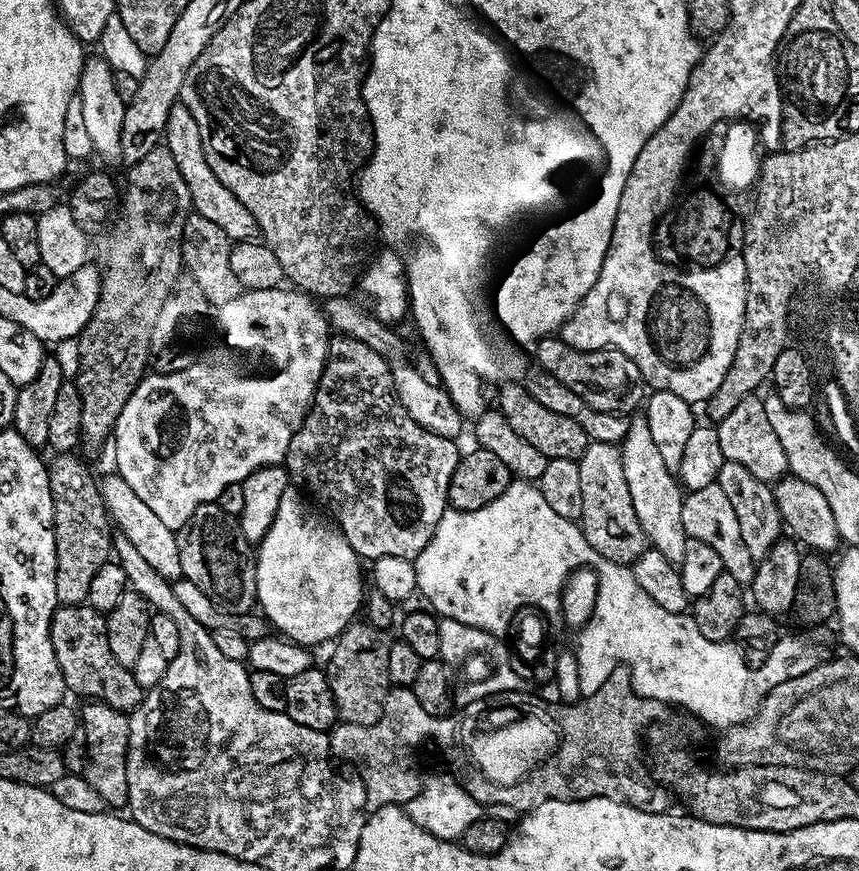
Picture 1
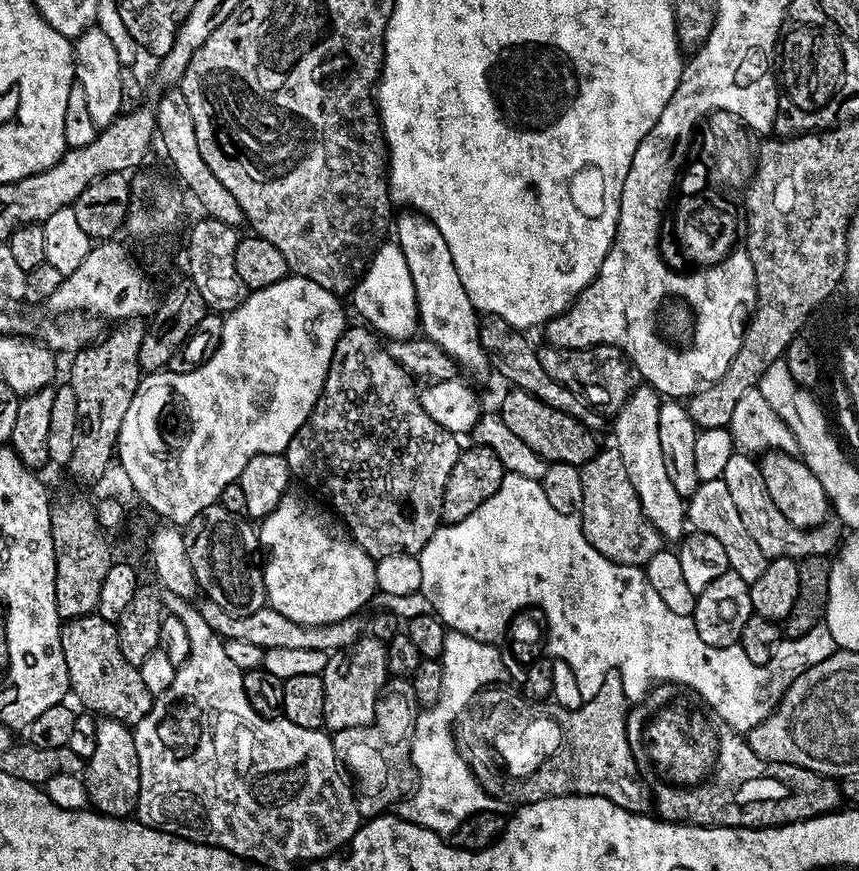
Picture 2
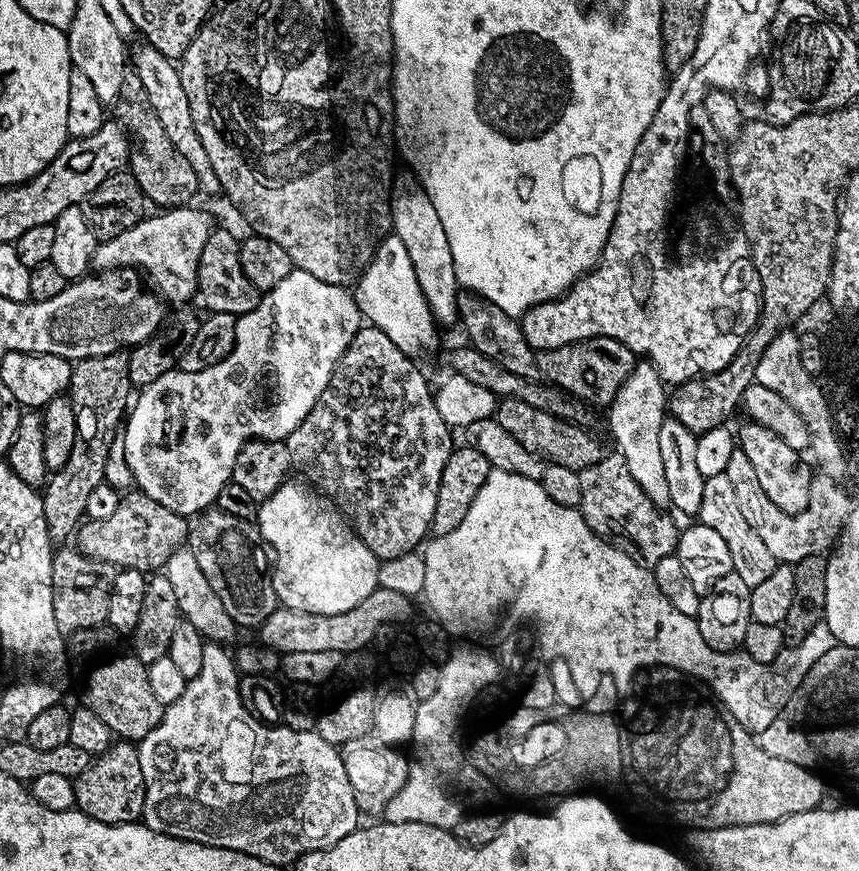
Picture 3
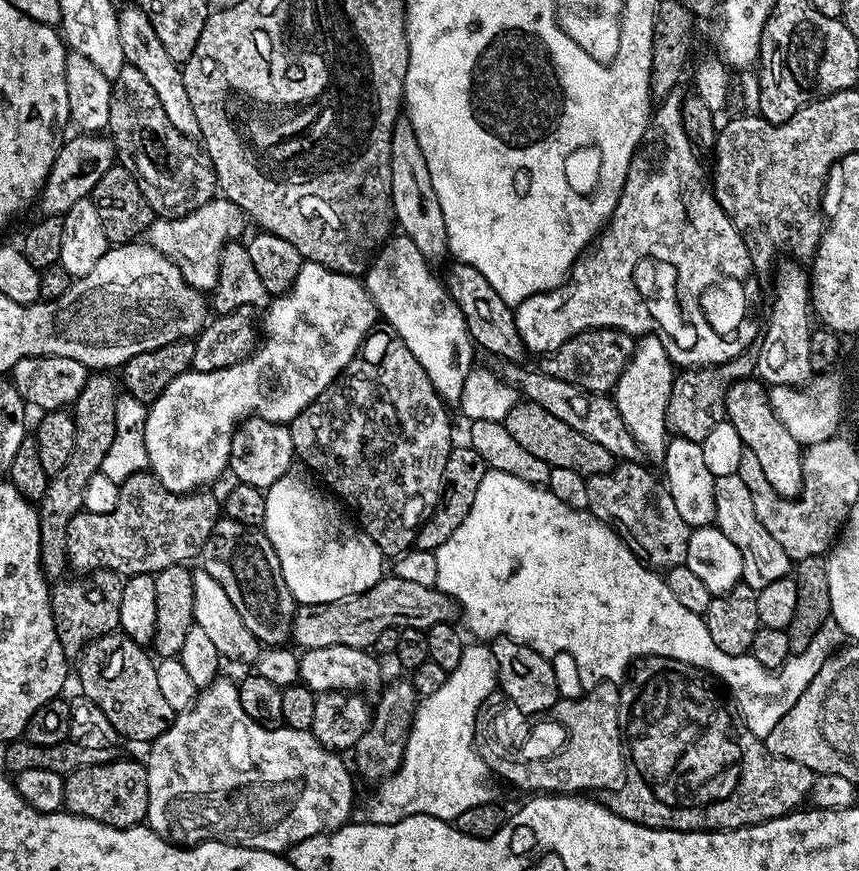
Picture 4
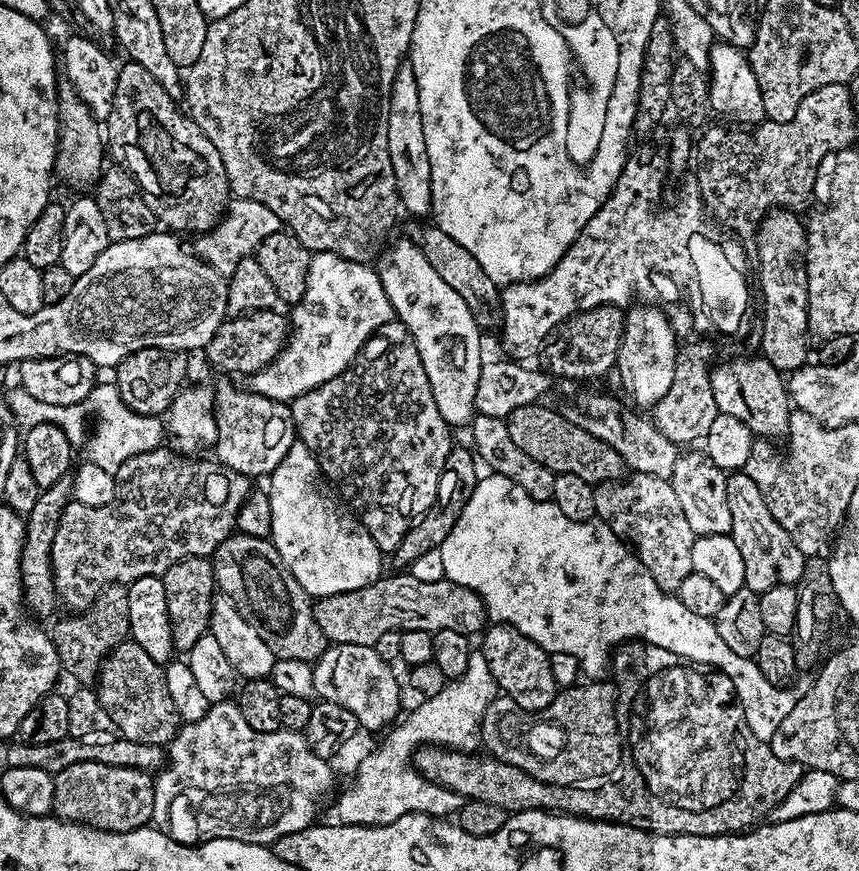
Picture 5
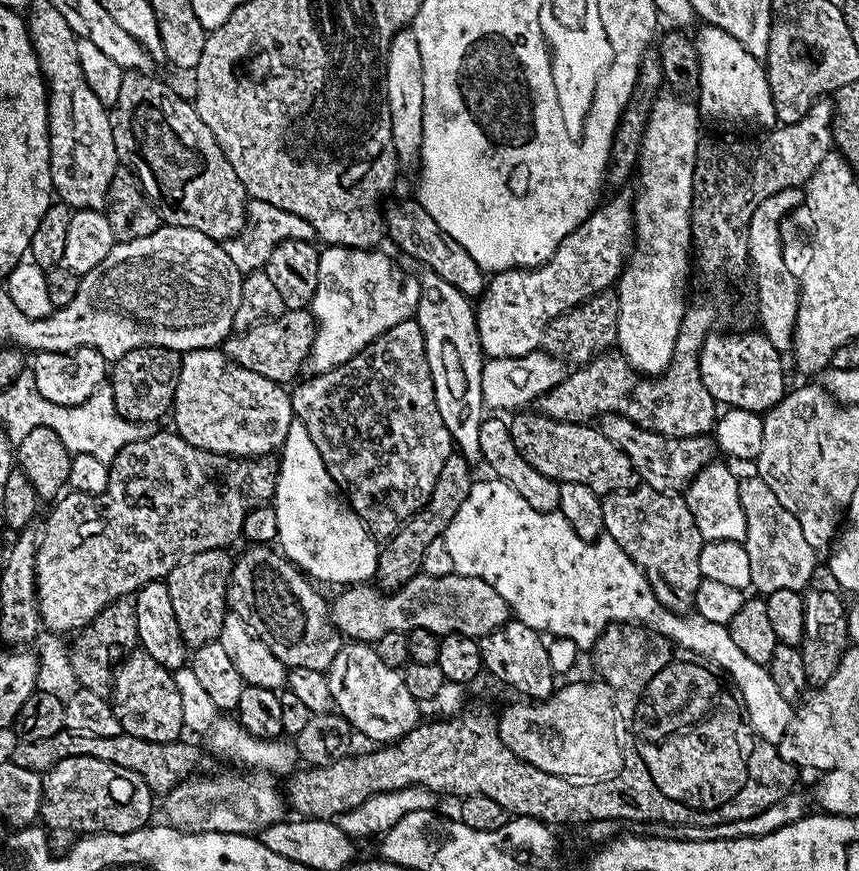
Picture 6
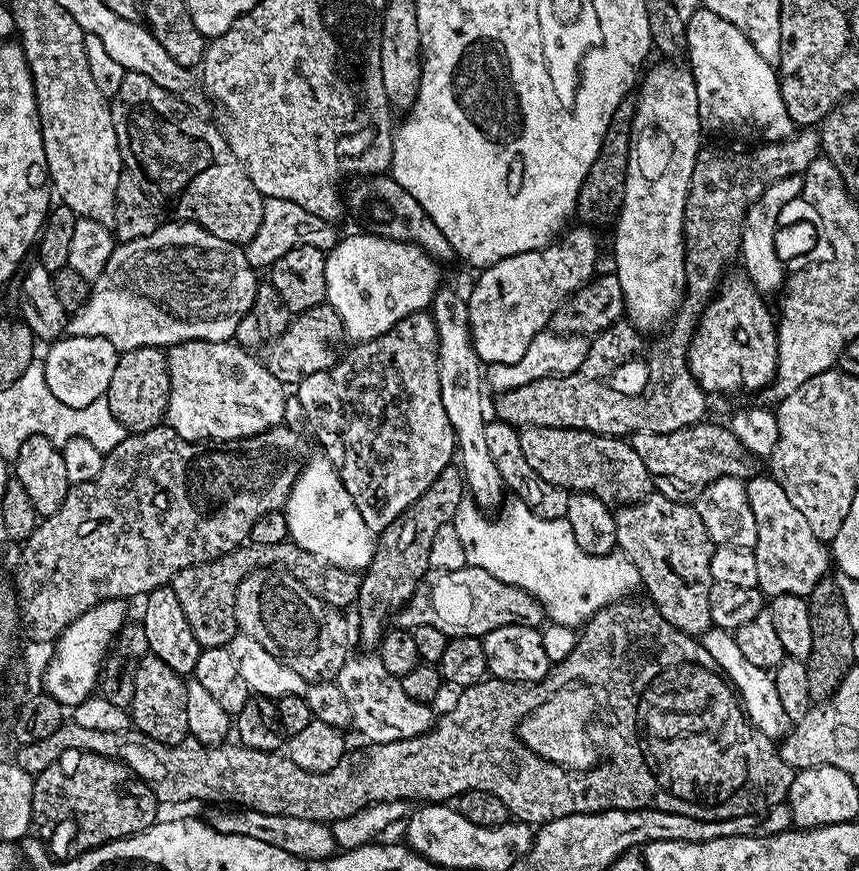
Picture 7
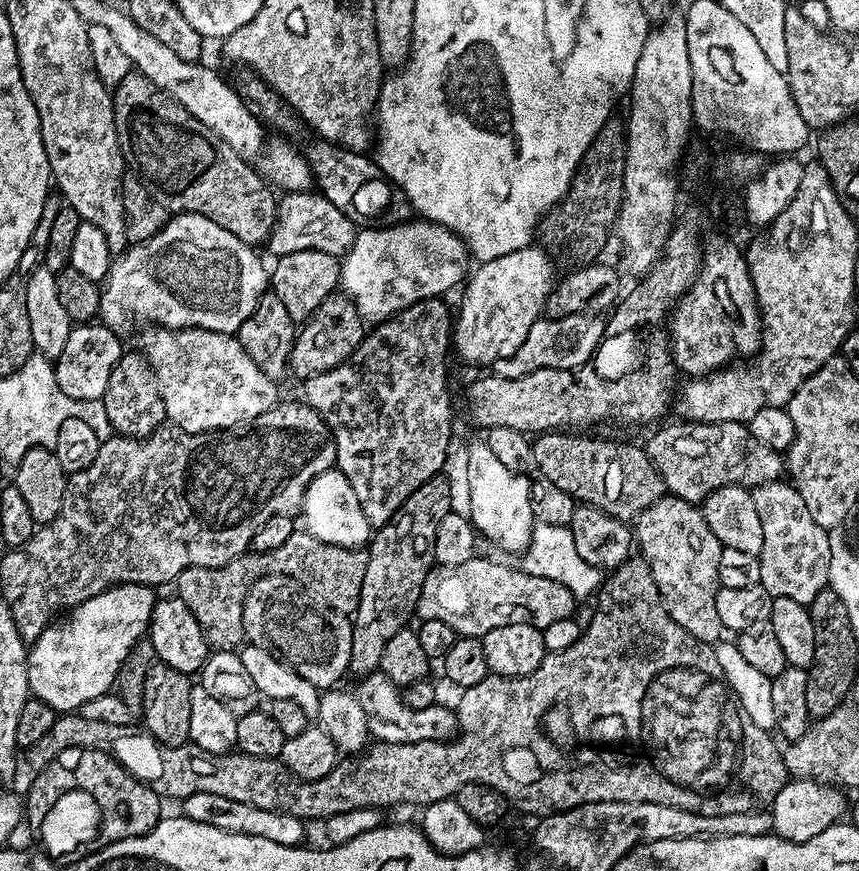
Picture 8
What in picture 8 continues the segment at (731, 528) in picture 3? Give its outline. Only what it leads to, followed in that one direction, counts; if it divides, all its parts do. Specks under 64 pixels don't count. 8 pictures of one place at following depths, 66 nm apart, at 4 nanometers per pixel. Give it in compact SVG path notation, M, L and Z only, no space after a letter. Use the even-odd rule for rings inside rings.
M788 482L759 485L751 489L758 518L762 522L762 550L759 554L761 580L759 587L775 598L794 598L809 605L820 591L828 587L831 566L829 529L818 526L802 502L802 494Z

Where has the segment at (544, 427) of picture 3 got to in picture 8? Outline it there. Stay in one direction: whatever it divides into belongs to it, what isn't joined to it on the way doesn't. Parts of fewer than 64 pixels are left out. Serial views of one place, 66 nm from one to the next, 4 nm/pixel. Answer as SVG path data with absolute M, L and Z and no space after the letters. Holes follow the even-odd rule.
M572 430L539 433L532 440L534 462L558 490L566 490L573 500L597 508L625 522L635 521L658 498L666 494L663 478L638 443L599 440L596 436L575 436Z

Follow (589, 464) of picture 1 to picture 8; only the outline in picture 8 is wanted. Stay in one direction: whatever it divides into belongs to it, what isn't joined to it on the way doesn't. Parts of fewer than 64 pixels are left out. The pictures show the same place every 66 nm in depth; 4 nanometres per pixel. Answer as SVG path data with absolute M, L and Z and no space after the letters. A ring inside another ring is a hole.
M665 494L654 502L654 506L647 508L634 521L634 544L639 555L650 566L652 581L658 586L658 600L664 609L694 638L704 644L715 645L725 635L726 629L722 626L722 618L718 618L718 602L716 595L721 588L719 578L719 560L722 558L724 545L714 538L714 530L706 526L703 511L695 503L684 501L678 496Z

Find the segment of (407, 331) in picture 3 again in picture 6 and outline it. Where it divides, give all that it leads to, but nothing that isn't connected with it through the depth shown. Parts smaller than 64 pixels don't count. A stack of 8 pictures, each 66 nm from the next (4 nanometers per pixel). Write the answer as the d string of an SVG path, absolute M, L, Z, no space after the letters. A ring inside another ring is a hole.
M425 271L423 275L424 280L419 281L420 301L416 304L414 319L426 342L438 414L442 414L442 422L446 422L459 455L476 462L480 460L478 432L486 419L482 398L482 366L486 357L476 329L476 310L469 297L450 286L450 282L438 278L438 274Z

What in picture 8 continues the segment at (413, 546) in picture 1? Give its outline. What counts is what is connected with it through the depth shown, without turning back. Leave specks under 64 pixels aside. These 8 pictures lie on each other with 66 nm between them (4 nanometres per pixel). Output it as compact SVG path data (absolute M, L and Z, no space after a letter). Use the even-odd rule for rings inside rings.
M440 298L419 300L396 313L395 316L391 316L389 320L379 321L373 327L376 329L373 332L371 329L365 335L363 342L354 350L354 354L349 360L339 364L337 368L332 368L329 372L317 372L316 375L307 377L303 381L303 399L327 422L328 428L332 431L332 441L336 443L335 467L339 468L342 474L346 474L350 486L354 486L354 494L358 494L362 514L366 514L369 525L373 529L382 527L400 509L402 502L406 502L406 498L410 498L410 494L414 494L414 490L418 490L418 486L422 486L422 482L445 471L444 463L448 460L448 443L452 440L452 400L448 397L447 388L448 350L450 354L450 349L454 344L454 312L453 309L448 309L443 304L444 302Z

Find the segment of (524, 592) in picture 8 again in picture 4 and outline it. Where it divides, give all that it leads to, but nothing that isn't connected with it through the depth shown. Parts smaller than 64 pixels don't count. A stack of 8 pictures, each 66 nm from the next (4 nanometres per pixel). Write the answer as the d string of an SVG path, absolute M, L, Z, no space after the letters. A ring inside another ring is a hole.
M395 574L385 575L369 592L357 596L347 596L344 600L329 604L302 604L296 609L292 620L293 641L301 644L301 649L325 648L326 646L354 646L371 649L372 643L382 630L389 628L419 628L427 630L436 623L449 623L458 612L451 596L439 588L418 586L418 582L406 582Z

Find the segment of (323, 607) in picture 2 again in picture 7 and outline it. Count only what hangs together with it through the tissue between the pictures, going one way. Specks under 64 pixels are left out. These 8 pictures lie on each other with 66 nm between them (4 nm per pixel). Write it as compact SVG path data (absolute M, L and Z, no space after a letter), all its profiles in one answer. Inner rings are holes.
M317 454L309 464L307 461L301 467L300 477L294 482L288 495L288 502L282 511L284 517L288 519L288 534L291 543L314 554L326 564L353 570L367 568L376 549L374 533L366 526L366 522L362 522L362 514L358 514L358 506L354 506L354 498L350 498L350 490L346 490L346 486L342 486L342 478L336 472L336 467L328 461L327 456Z

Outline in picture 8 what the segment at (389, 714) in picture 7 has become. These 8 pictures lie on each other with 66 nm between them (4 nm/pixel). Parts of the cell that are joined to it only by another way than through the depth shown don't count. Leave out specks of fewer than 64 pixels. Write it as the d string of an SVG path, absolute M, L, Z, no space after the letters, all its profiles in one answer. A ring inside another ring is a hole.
M371 672L359 684L360 689L355 689L354 695L368 719L368 731L377 741L405 744L423 740L451 740L457 735L456 714L451 707L443 708L440 702L426 706L426 710L414 710L406 706L400 697L400 688L384 672Z

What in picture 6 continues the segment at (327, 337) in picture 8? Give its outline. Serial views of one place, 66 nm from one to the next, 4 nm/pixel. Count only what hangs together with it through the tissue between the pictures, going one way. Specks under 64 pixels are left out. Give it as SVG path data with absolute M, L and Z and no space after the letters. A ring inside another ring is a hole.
M286 310L281 316L261 319L259 324L245 327L241 332L244 332L241 336L229 335L222 345L228 359L246 366L246 370L254 370L254 374L262 374L262 378L270 378L275 384L287 385L288 380L295 381L301 375L300 368L302 372L312 352L316 321L311 311Z

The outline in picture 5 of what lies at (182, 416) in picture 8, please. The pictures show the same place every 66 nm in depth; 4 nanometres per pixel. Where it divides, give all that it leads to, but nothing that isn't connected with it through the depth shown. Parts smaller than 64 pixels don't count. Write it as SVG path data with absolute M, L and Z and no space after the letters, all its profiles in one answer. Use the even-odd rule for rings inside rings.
M224 388L214 396L214 415L216 418L215 459L225 468L241 472L249 478L271 477L272 472L286 458L292 444L297 443L296 425L292 423L292 410L287 403L266 398L261 392L240 388Z

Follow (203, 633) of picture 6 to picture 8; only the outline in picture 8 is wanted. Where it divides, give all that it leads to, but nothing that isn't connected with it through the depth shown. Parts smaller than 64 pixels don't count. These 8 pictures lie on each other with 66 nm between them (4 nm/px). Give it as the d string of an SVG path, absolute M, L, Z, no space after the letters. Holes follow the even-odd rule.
M297 530L290 534L290 538L286 538L284 545L278 546L278 550L263 553L259 560L261 573L290 576L335 612L355 613L358 598L362 594L362 577L366 574L367 551L335 548L333 544L323 544L321 540L314 539L309 532ZM237 558L221 568L187 568L174 581L175 595L198 618L204 637L213 649L230 652L239 649L245 643L242 610L244 596L248 593L250 575L248 576L247 559Z

